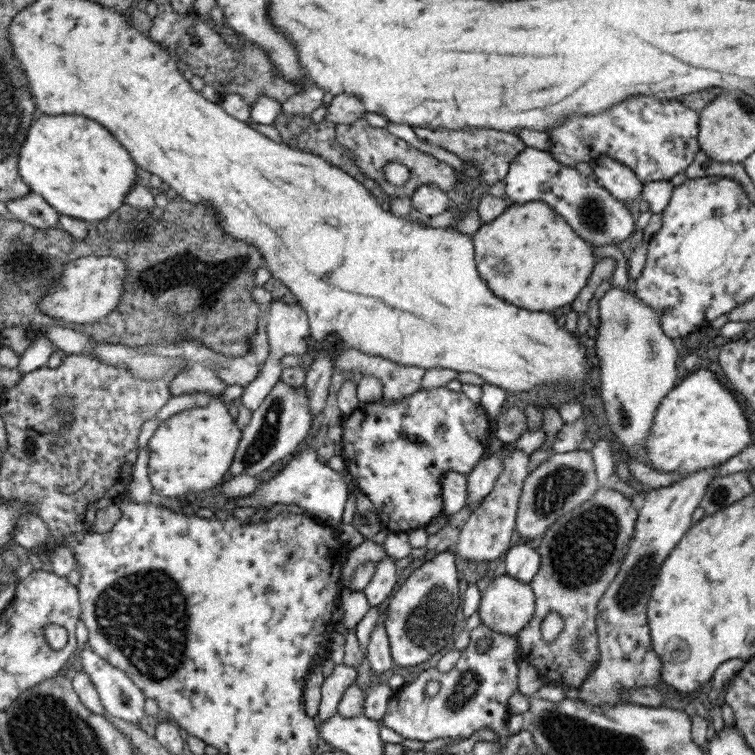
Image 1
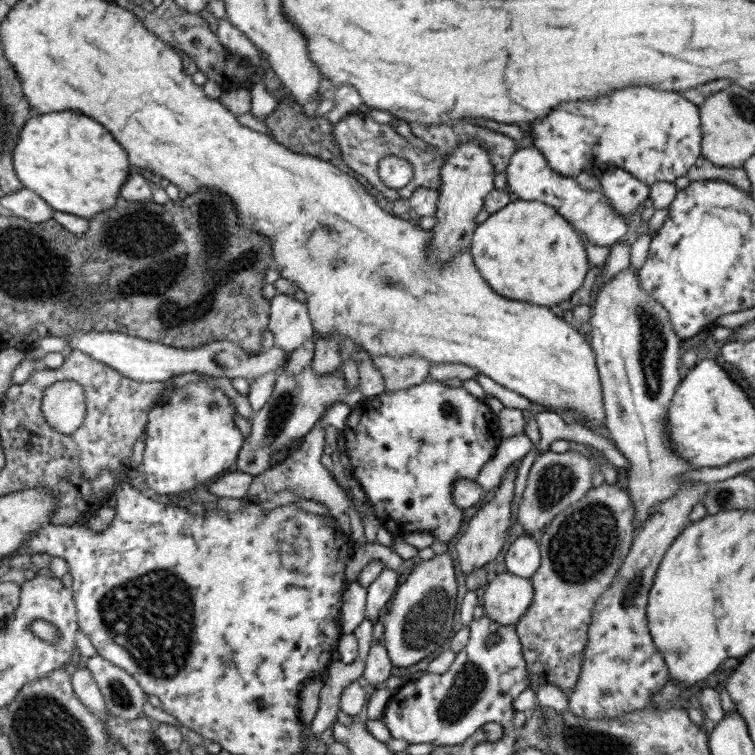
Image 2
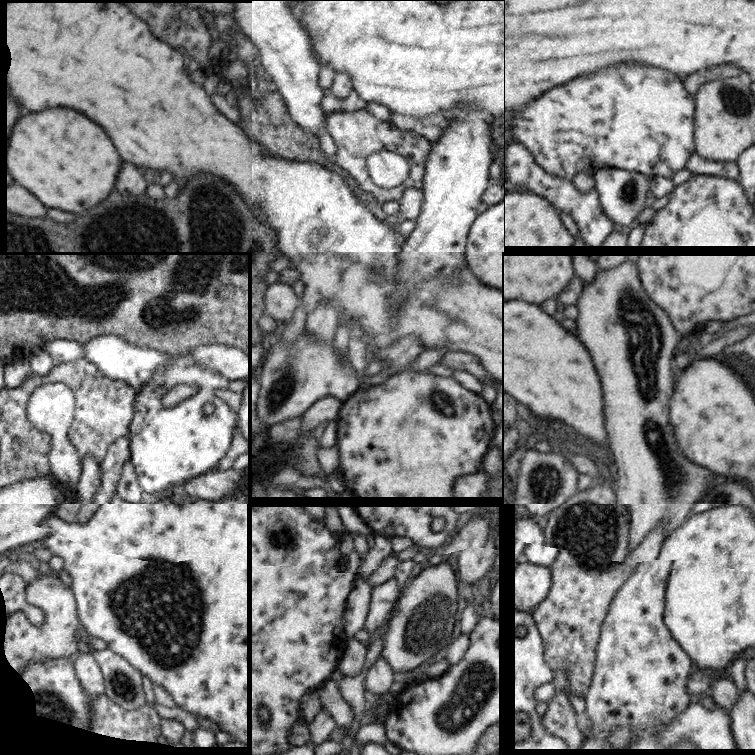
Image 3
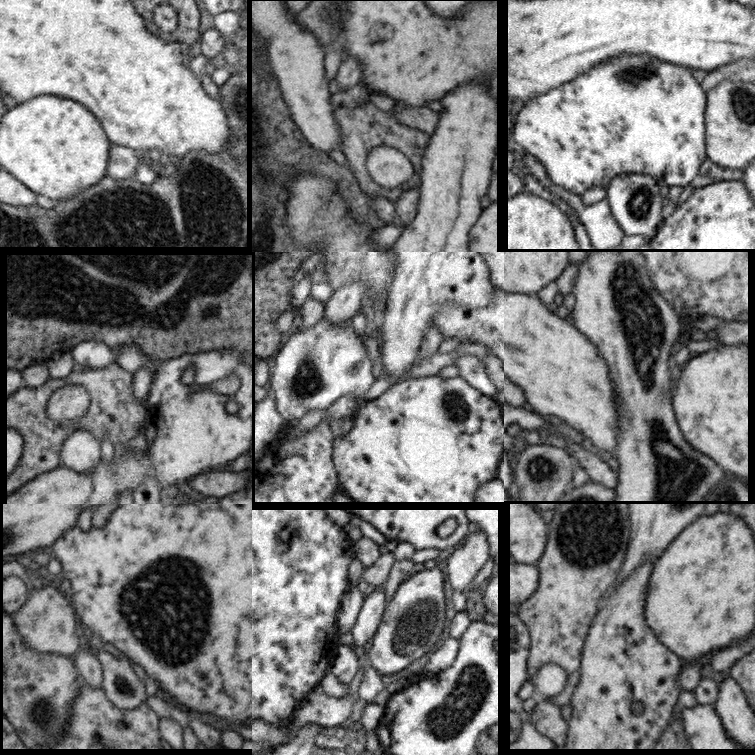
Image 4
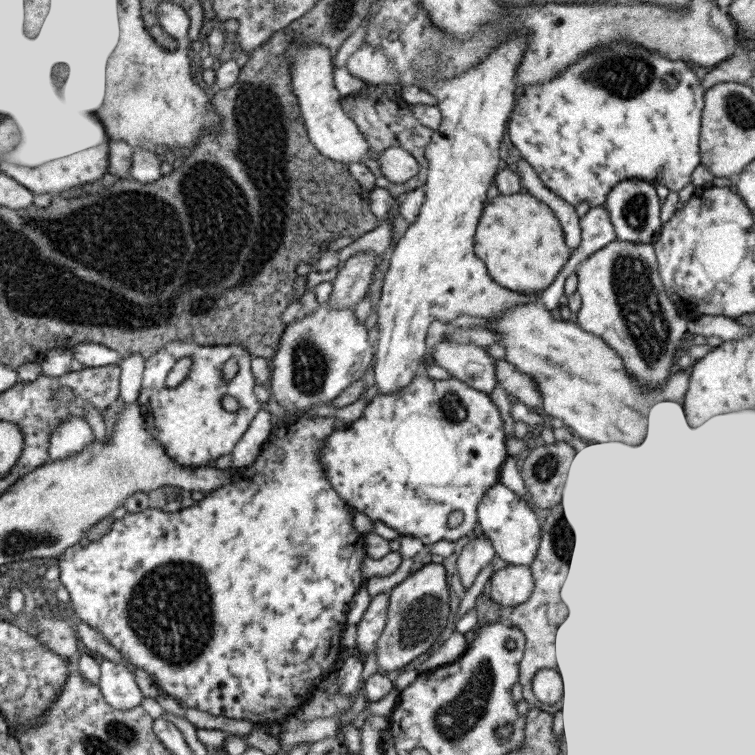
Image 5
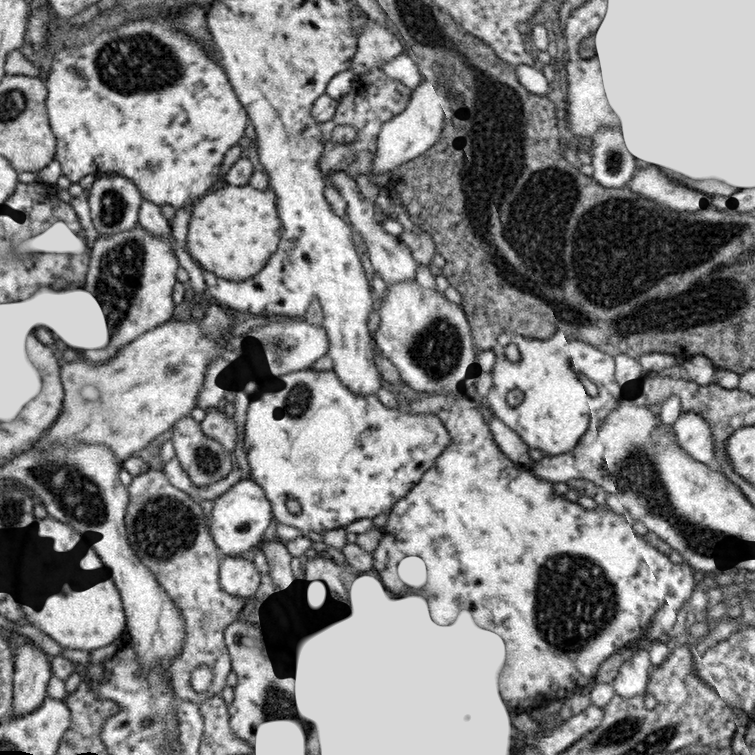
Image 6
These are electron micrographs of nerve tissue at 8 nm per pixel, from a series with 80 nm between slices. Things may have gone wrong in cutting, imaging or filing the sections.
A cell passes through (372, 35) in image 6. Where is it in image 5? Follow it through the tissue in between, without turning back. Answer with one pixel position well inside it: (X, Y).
(368, 64)

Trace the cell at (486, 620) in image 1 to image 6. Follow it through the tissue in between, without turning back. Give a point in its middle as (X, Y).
(239, 577)

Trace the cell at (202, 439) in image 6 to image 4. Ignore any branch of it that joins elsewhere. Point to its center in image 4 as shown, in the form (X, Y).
(543, 472)

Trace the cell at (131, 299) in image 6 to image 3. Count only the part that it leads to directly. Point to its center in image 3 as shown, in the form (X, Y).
(631, 340)

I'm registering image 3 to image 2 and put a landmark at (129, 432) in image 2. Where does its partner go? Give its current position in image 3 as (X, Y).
(117, 435)

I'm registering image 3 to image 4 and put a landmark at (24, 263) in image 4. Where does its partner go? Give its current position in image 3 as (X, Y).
(6, 263)

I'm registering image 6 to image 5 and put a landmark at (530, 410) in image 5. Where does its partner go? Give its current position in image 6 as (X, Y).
(220, 403)

